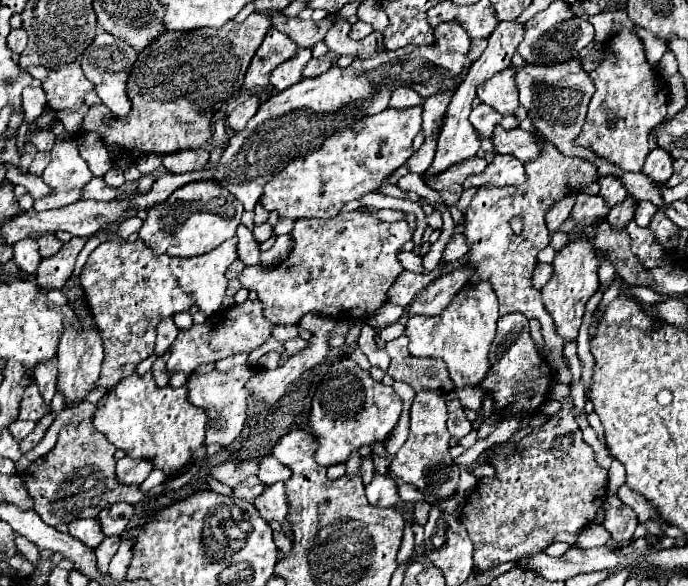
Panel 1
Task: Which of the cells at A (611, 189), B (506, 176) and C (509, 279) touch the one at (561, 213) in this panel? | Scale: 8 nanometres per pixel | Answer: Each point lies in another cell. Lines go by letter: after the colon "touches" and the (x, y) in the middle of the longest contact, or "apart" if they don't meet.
A: apart
B: apart
C: touches (551, 207)

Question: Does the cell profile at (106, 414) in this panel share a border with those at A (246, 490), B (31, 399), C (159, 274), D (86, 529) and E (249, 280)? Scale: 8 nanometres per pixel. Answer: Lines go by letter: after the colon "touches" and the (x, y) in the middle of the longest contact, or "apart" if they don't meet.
A: apart
B: apart
C: touches (121, 378)
D: apart
E: apart

